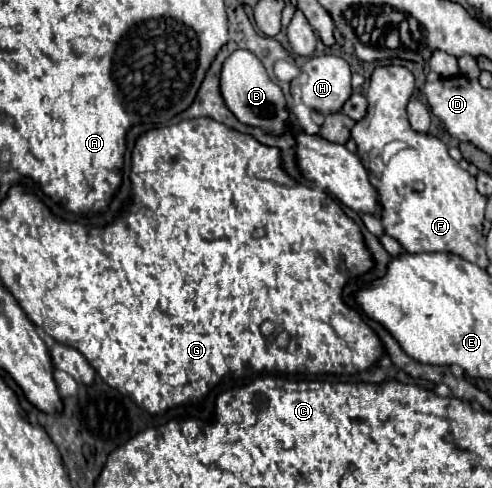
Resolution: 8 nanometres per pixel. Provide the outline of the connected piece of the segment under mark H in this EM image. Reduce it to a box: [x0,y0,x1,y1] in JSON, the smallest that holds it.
[295,55,353,115]

